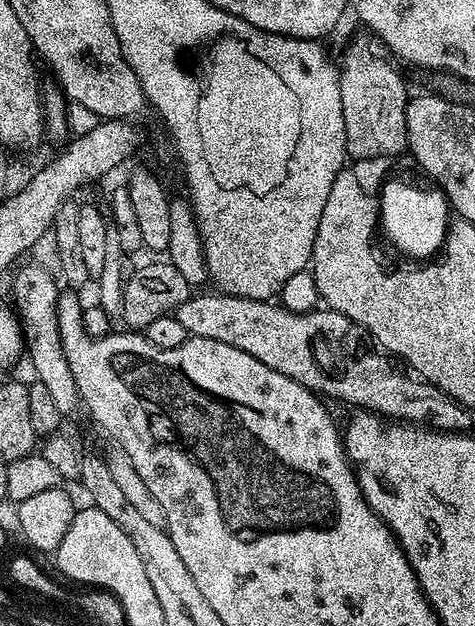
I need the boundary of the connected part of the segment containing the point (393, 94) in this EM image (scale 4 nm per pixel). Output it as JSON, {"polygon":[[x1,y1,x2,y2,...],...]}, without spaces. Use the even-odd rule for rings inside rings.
{"polygon":[[362,30,351,40,347,53,341,63,341,110,345,114,345,134,347,135,347,150,352,157,355,156,395,156,398,152,406,153,407,127,405,126,405,114,407,113,407,101,409,91,403,76,391,65,392,57,389,49,374,32]]}

